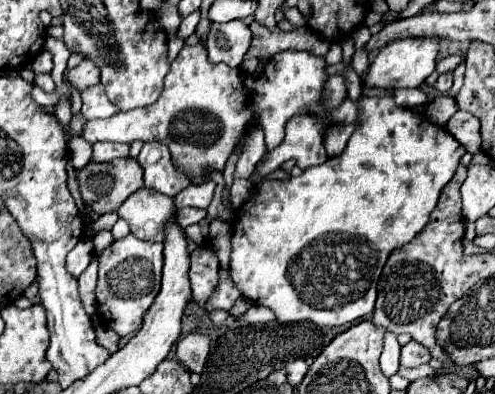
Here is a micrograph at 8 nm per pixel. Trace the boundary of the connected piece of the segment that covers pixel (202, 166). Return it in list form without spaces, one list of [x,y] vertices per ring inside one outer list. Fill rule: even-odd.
[[[184,45],[178,57],[172,61],[170,73],[164,81],[164,91],[156,103],[150,107],[118,113],[110,119],[90,119],[84,125],[82,139],[90,145],[98,141],[114,143],[134,143],[134,141],[160,141],[170,153],[176,169],[182,171],[194,185],[206,181],[210,169],[222,171],[228,157],[232,155],[238,139],[252,125],[260,125],[266,135],[266,147],[272,151],[284,141],[286,123],[308,109],[318,121],[330,125],[348,125],[356,121],[358,107],[354,101],[344,99],[342,105],[328,109],[322,101],[324,85],[328,81],[326,61],[310,51],[280,51],[270,61],[264,63],[262,77],[248,77],[238,69],[230,69],[222,63],[210,63],[204,45]],[[188,111],[198,119],[188,119]],[[204,121],[218,121],[218,131],[206,133],[202,129]],[[186,127],[186,135],[184,135]]]

